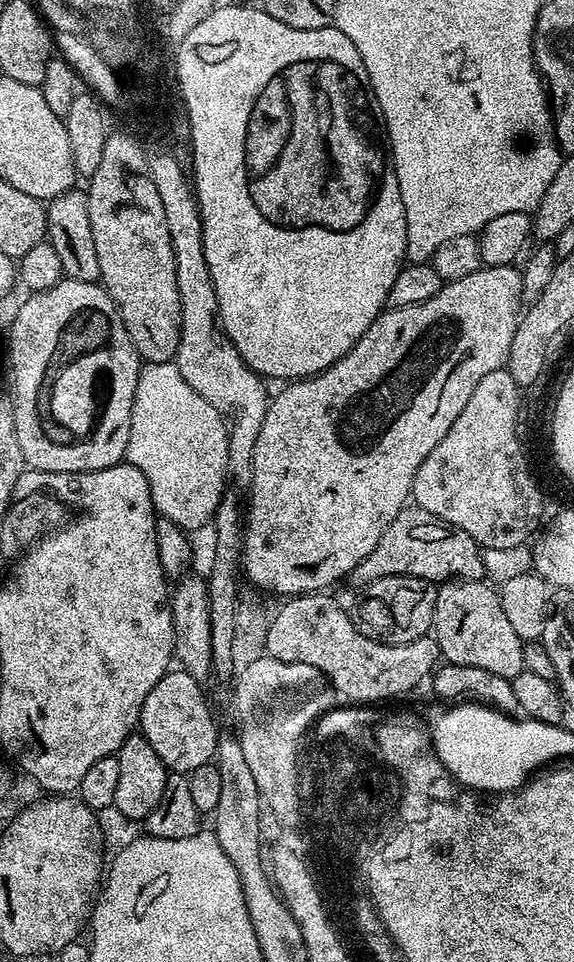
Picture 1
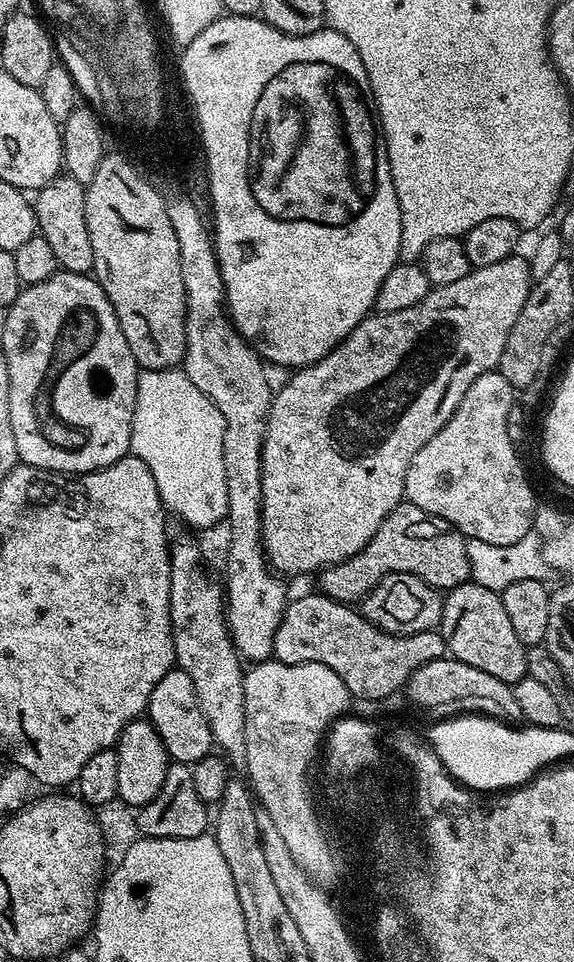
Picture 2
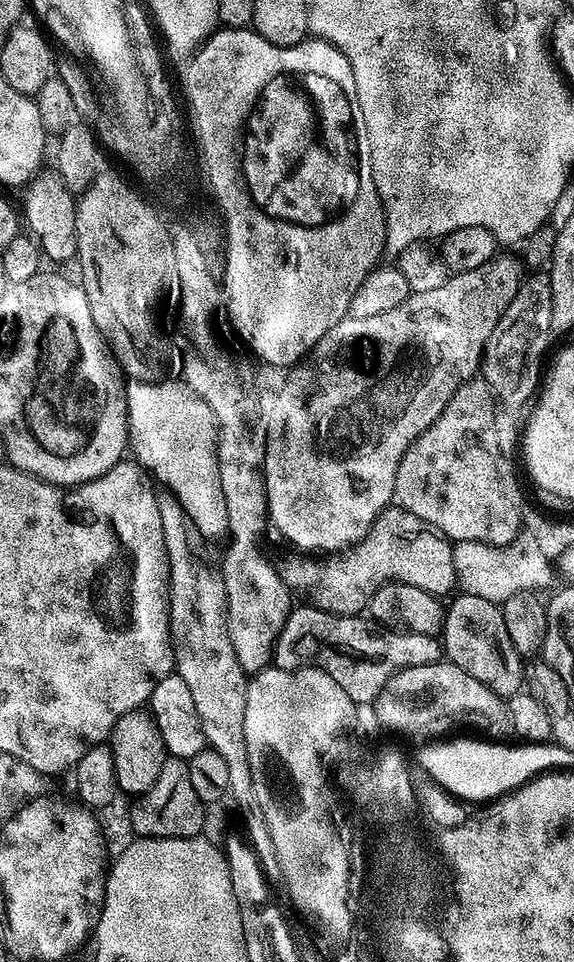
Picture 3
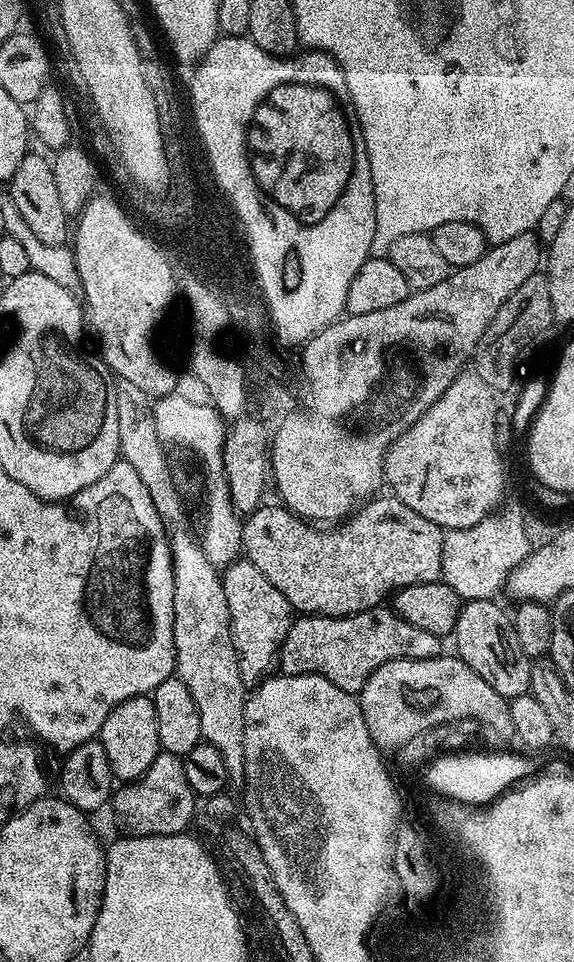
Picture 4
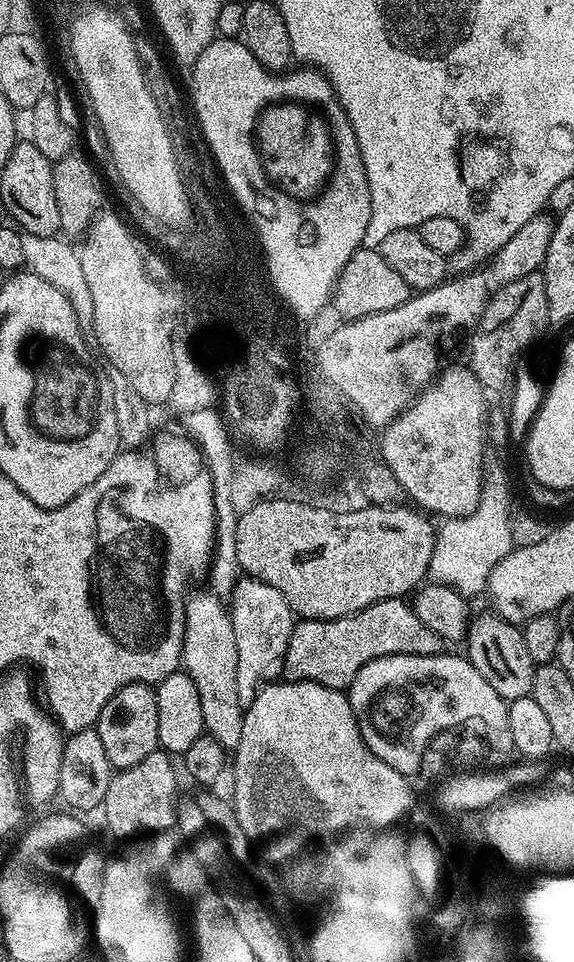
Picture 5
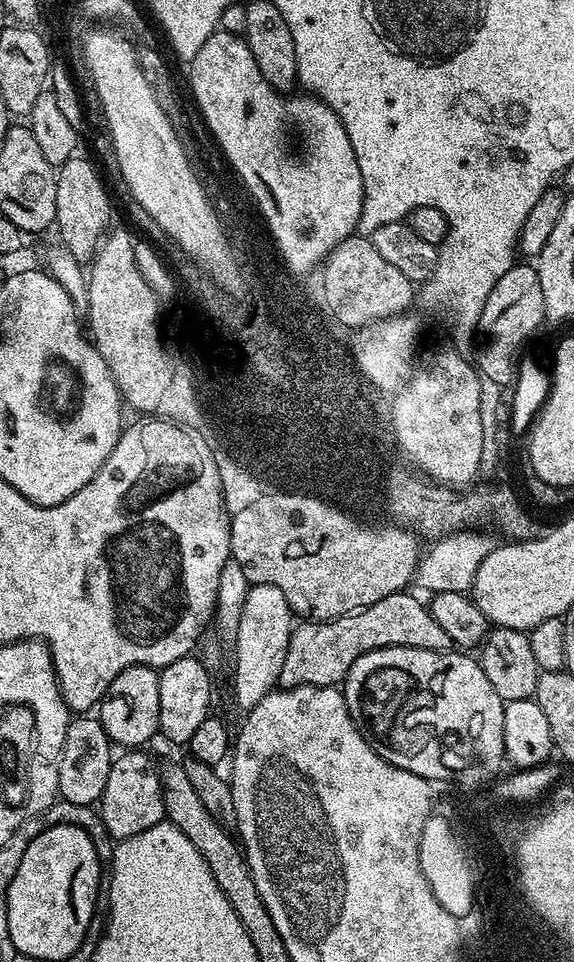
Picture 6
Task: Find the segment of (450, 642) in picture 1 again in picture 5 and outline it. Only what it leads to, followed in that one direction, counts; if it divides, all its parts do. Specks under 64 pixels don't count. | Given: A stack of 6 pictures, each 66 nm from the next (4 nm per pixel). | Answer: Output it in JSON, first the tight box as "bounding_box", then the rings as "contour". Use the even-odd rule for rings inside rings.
{"bounding_box":[466,614,534,702],"contour":[[[495,614],[480,616],[477,620],[475,617],[468,628],[467,644],[466,659],[486,682],[490,682],[490,686],[494,686],[494,690],[498,690],[502,699],[511,702],[531,693],[534,665],[526,651],[524,633],[517,625]]]}

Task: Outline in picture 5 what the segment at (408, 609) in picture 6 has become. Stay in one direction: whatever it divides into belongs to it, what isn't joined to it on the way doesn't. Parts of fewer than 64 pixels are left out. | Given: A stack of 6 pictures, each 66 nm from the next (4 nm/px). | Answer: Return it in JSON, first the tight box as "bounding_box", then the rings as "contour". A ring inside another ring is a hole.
{"bounding_box":[282,599,445,690],"contour":[[[407,599],[380,600],[361,612],[337,620],[297,619],[290,634],[289,645],[286,646],[282,676],[285,681],[313,680],[315,684],[327,688],[347,690],[351,688],[356,672],[362,670],[366,662],[377,660],[379,656],[438,656],[445,648],[445,640],[434,630],[430,630],[430,626],[426,626],[422,618],[418,618],[415,607]]]}

